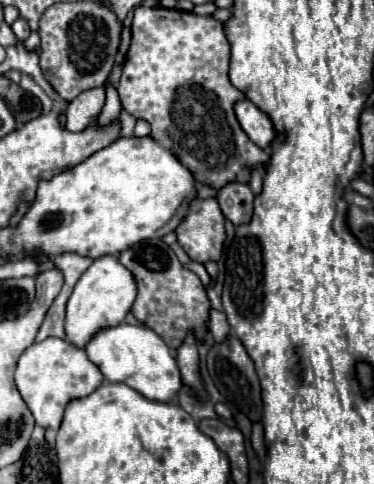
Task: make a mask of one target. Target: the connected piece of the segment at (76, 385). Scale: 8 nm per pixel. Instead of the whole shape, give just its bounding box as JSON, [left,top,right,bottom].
[16,337,102,429]

